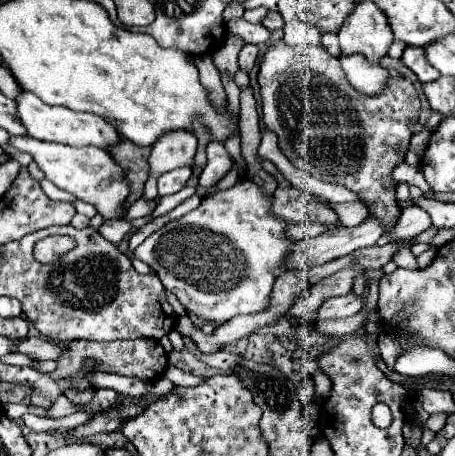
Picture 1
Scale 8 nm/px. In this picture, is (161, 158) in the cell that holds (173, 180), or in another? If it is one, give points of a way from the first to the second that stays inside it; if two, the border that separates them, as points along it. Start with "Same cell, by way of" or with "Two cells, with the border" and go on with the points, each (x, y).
Two cells, with the border (159, 197), (157, 190), (157, 178), (159, 178), (160, 175), (163, 175), (168, 171), (179, 169), (180, 167), (191, 166)

